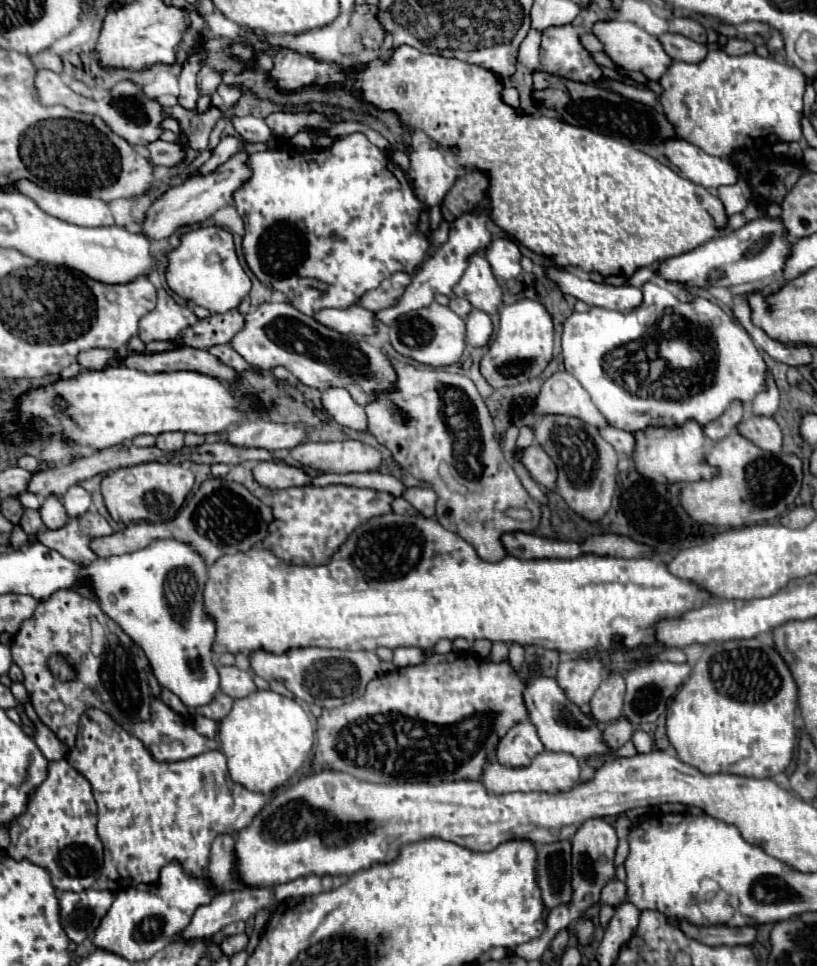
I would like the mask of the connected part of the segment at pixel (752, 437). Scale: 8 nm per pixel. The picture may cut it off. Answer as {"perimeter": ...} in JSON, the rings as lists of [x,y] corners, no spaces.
{"perimeter":[[[747,416],[737,426],[739,434],[765,452],[781,452],[781,430],[773,418]]]}

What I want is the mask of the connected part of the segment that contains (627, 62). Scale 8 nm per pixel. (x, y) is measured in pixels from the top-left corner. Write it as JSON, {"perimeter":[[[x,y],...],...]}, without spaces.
{"perimeter":[[[609,20],[609,22],[597,22],[593,28],[593,34],[603,42],[605,54],[617,64],[623,66],[625,70],[639,70],[643,72],[649,80],[659,80],[667,68],[671,66],[671,56],[663,50],[661,42],[657,36],[647,34],[633,22],[621,22],[621,20]]]}

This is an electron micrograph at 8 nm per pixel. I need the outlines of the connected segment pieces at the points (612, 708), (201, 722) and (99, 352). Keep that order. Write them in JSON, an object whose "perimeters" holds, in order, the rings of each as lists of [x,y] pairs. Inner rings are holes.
{"perimeters":[[[[611,672],[591,698],[591,714],[597,722],[613,722],[621,716],[625,682],[619,672]]],[[[195,716],[193,726],[195,726],[195,730],[199,730],[199,734],[203,734],[207,738],[215,738],[215,734],[217,734],[217,722],[211,718],[205,718],[205,716]]],[[[95,348],[95,350],[85,350],[77,354],[77,364],[81,366],[81,370],[103,370],[103,366],[109,366],[111,362],[119,362],[121,356],[113,350],[103,350],[103,348]]]]}

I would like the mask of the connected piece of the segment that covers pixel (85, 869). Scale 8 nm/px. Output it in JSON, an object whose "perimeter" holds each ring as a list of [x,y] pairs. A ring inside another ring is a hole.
{"perimeter":[[[67,760],[49,762],[47,778],[27,800],[27,810],[9,824],[11,844],[7,854],[15,860],[29,858],[31,862],[51,872],[57,890],[81,892],[95,886],[103,866],[103,844],[97,830],[97,802],[91,784]]]}

